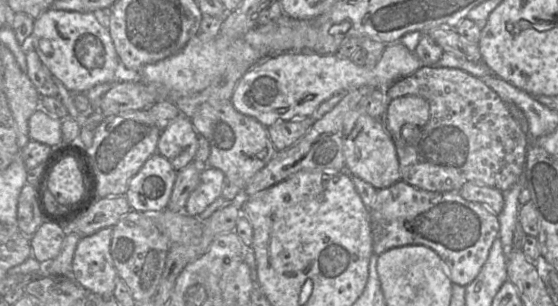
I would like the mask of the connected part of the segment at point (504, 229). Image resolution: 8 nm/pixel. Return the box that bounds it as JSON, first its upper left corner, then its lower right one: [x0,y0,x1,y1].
[498,169,526,255]

